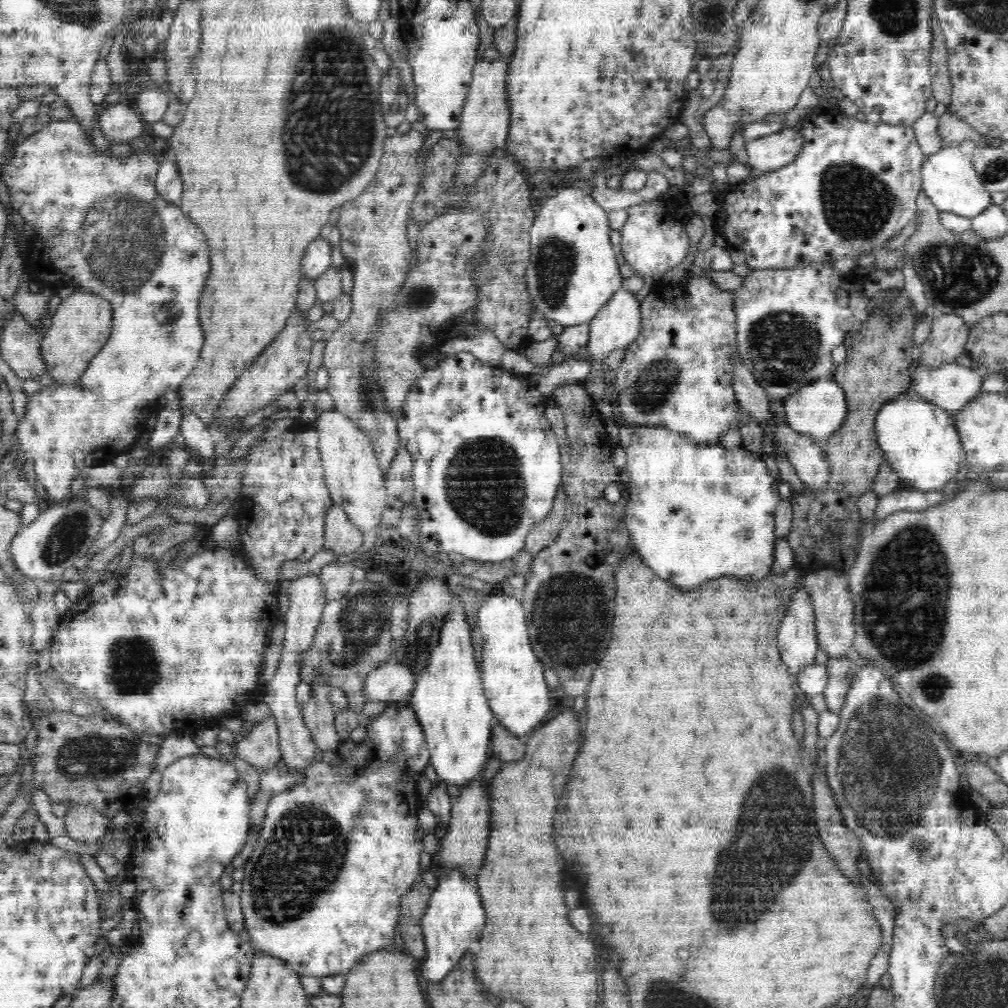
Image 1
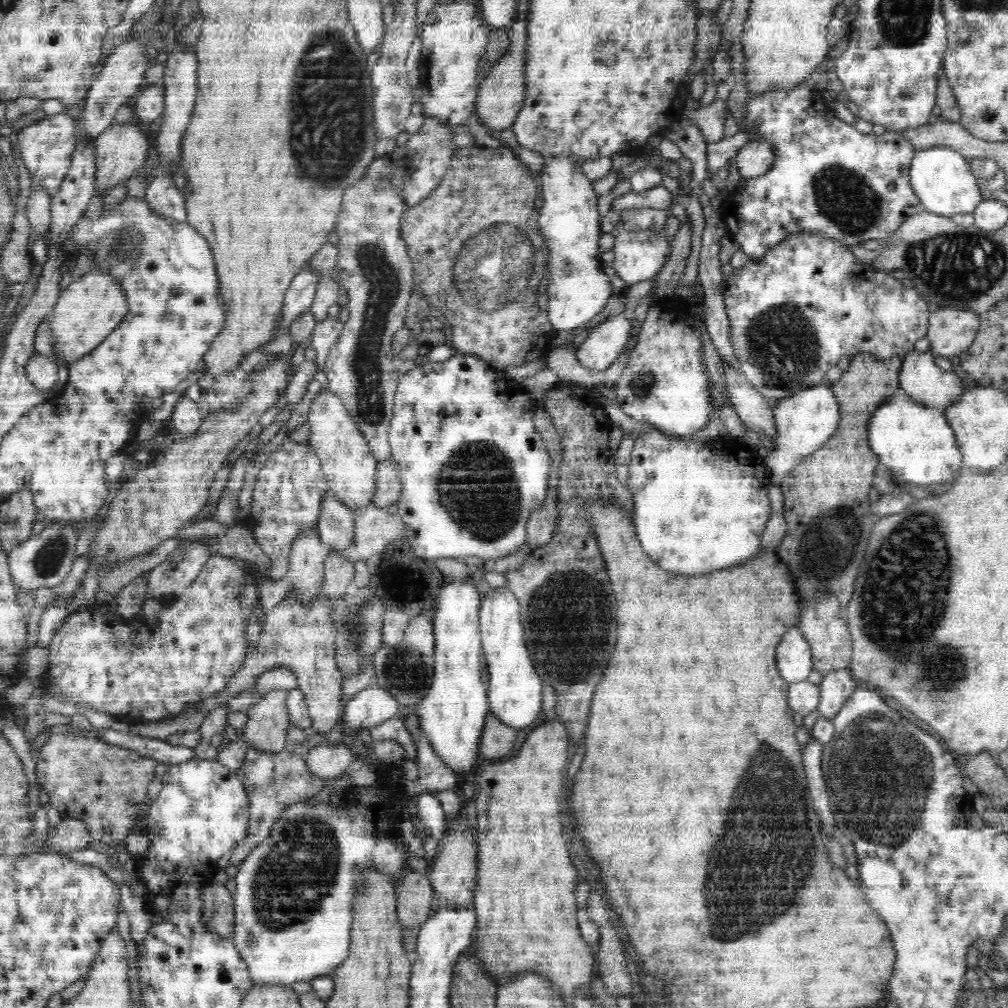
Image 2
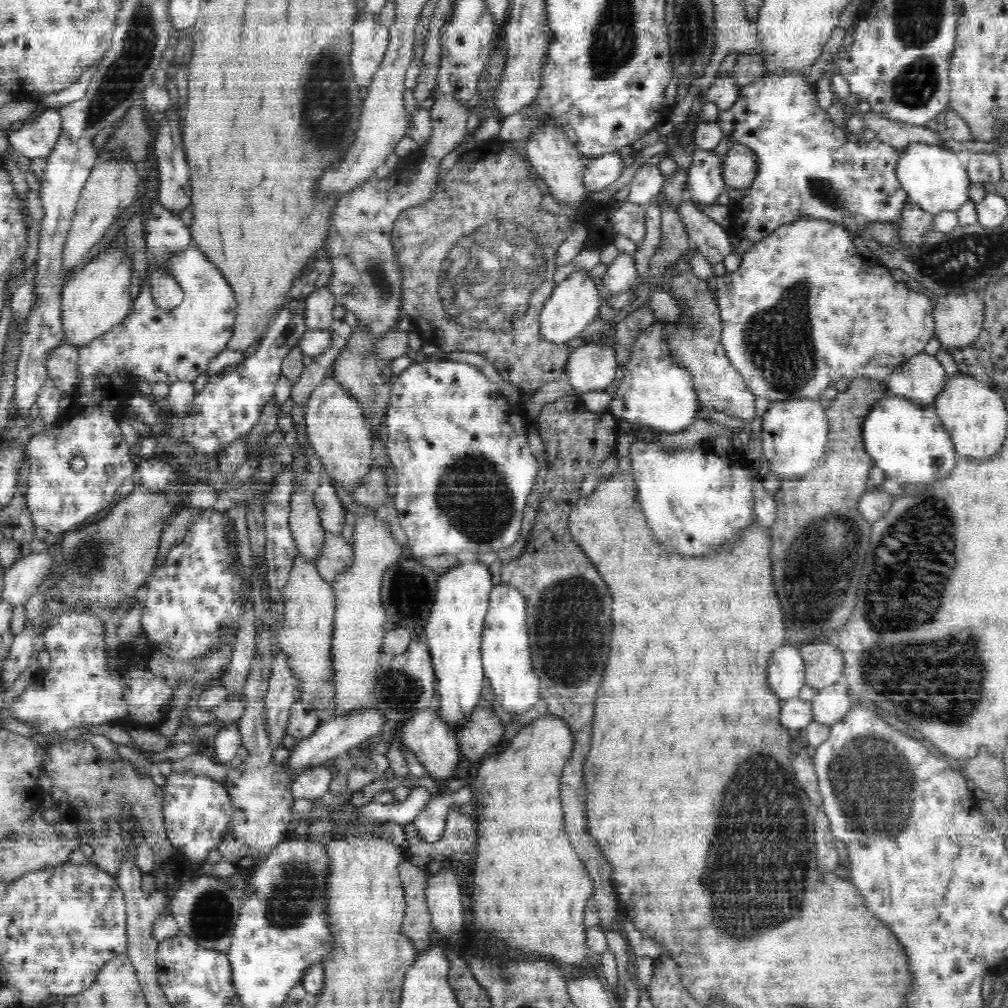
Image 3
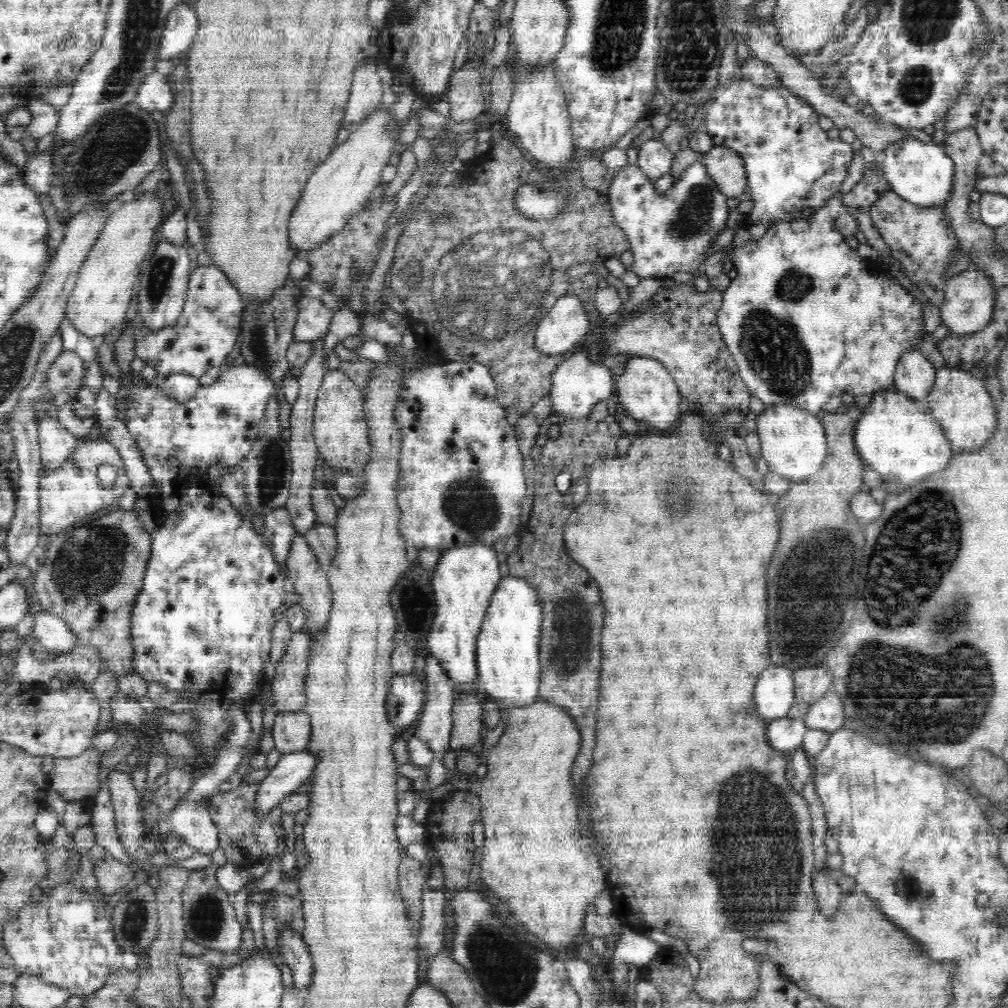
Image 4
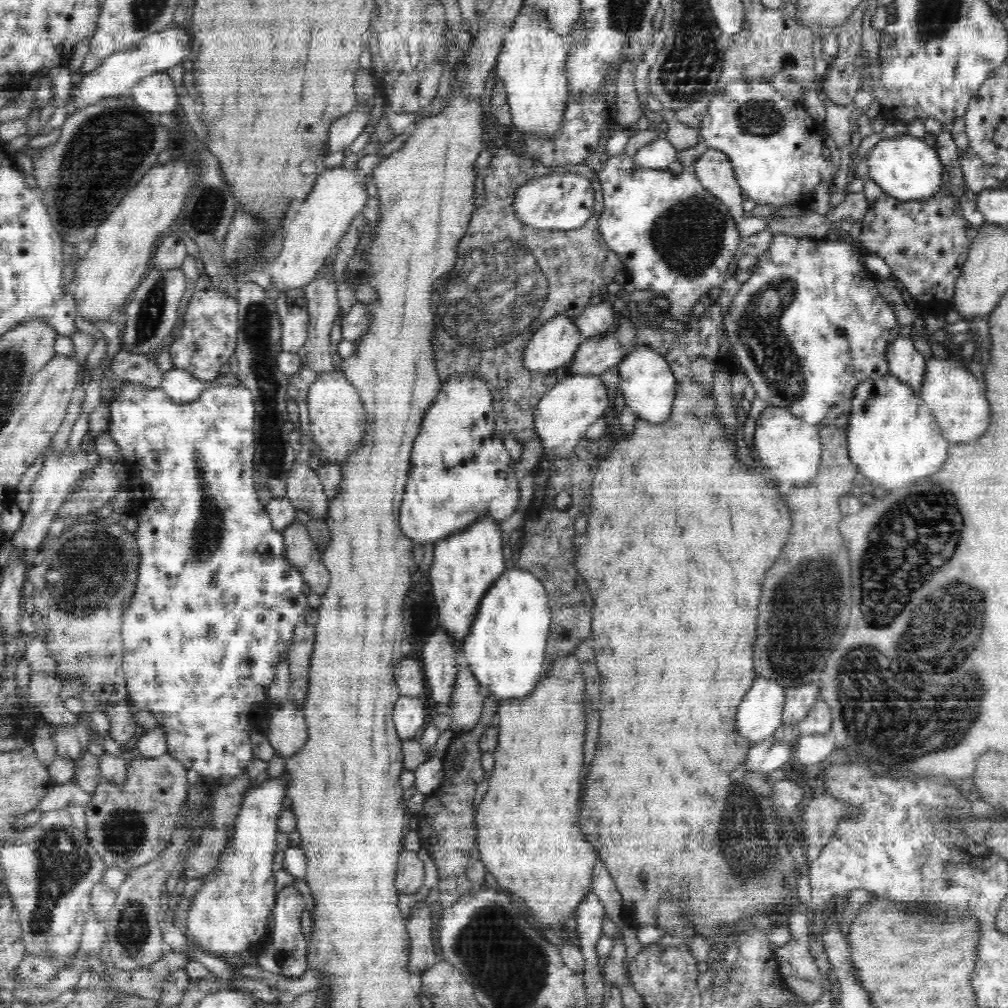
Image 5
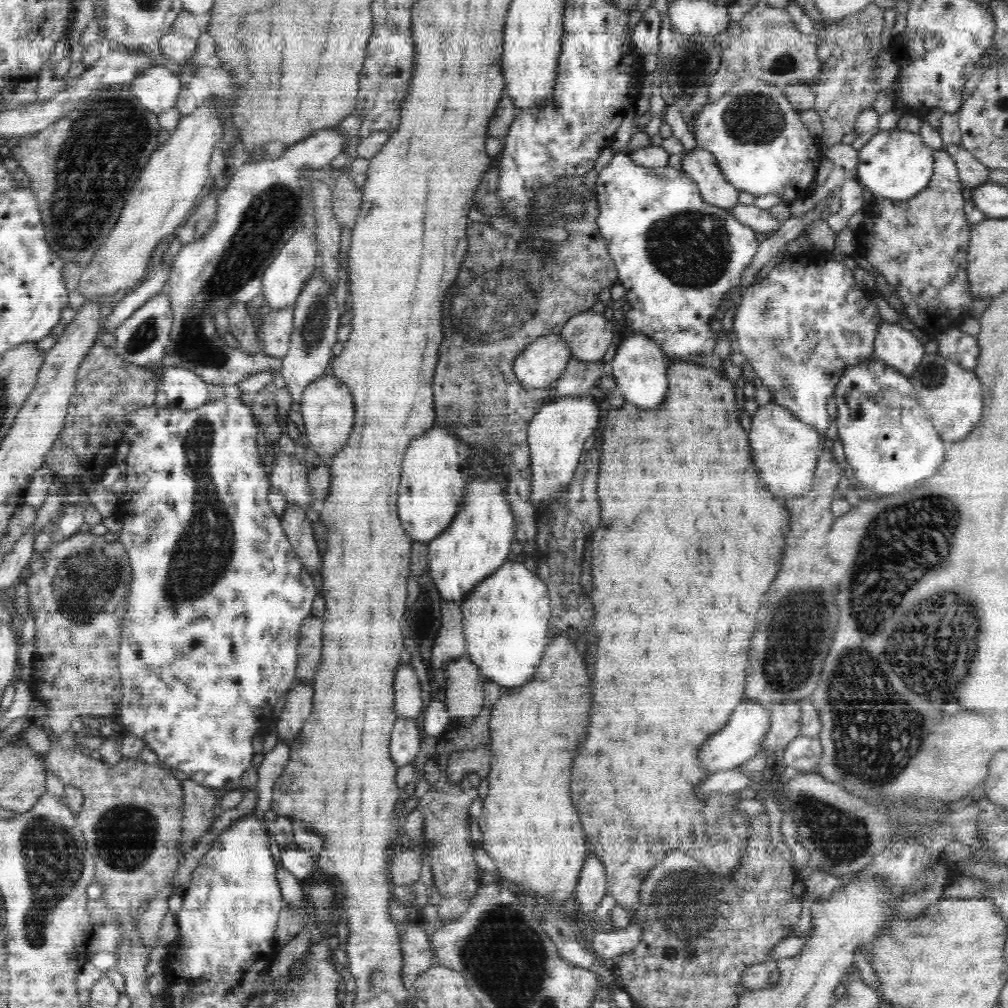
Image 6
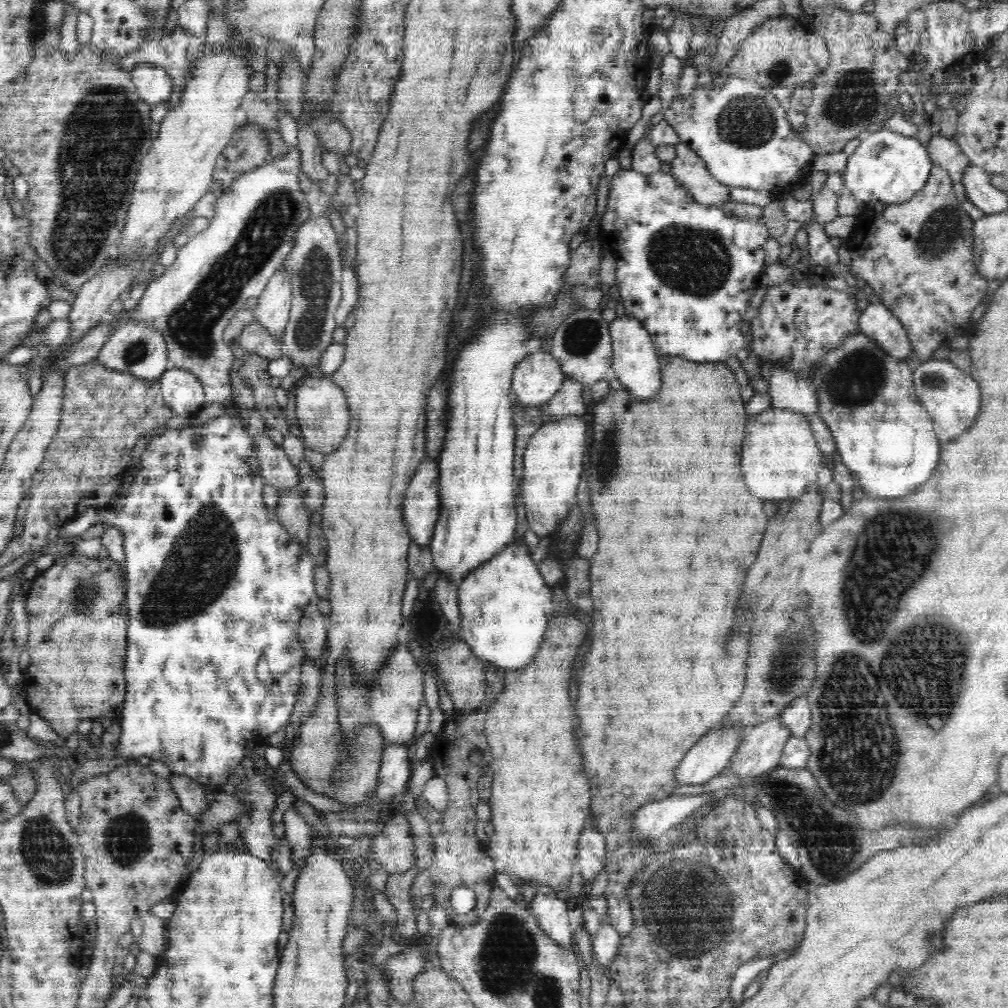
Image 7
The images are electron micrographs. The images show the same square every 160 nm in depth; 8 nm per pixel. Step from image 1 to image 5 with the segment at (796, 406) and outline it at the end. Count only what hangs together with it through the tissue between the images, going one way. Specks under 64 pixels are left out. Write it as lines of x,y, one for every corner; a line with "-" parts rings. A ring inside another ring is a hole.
771,405
756,419
753,434
755,454
758,454
760,462
778,479
778,492
783,499
792,488
802,487
817,476
822,460
819,429
819,426
804,422
789,411

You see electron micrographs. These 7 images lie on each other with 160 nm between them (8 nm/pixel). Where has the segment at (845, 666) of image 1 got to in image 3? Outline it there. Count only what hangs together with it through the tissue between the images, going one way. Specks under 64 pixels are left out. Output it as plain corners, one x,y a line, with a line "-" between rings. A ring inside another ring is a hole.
843,681
819,690
810,701
813,721
831,726
838,722
851,708
852,697

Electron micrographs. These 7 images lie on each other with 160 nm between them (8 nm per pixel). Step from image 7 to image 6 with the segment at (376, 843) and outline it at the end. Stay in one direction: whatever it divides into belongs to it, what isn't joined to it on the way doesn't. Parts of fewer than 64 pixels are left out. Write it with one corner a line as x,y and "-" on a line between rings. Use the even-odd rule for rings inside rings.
398,844
398,848
392,850
392,866
389,871
392,884
407,886
418,881
422,868
421,860
421,853
406,849
402,844

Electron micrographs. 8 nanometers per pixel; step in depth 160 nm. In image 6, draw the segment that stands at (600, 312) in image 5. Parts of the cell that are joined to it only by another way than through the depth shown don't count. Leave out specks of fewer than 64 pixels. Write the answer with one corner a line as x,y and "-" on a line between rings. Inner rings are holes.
584,311
575,314
564,325
560,335
572,350
572,359
580,363
602,361
614,338
614,328
609,314

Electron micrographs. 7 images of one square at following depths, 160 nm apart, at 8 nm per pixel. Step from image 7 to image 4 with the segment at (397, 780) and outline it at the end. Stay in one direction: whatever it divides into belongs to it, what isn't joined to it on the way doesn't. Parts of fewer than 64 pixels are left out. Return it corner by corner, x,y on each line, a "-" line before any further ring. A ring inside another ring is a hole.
395,673
385,694
385,712
396,728
415,725
425,704
424,684
418,674

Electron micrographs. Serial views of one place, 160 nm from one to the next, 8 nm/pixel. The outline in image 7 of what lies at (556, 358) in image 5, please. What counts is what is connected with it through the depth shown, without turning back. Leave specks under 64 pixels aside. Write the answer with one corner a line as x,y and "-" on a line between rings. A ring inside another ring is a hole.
533,348
514,368
511,391
524,408
546,406
566,380
559,360
542,349

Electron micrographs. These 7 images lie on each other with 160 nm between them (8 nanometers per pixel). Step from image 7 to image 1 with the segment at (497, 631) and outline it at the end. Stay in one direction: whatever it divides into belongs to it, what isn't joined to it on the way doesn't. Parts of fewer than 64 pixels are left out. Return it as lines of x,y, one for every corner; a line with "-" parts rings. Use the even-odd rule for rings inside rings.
487,591
476,618
483,638
483,661
479,669
485,697
497,723
524,739
545,722
550,710
550,690
544,681
545,668
531,642
520,598

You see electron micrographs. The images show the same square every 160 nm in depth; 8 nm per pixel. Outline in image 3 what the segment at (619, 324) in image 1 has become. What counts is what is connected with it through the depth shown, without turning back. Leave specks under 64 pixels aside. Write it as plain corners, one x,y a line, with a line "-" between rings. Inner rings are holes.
580,346
572,352
565,367
564,378
568,379
576,394
606,391
615,379
618,361
615,346

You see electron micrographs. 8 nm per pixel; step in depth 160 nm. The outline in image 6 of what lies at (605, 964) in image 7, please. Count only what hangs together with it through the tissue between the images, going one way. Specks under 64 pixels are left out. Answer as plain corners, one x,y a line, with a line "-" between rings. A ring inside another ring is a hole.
630,924
624,928
610,928
609,930
594,933
589,949
597,956
616,960
618,956
632,950
641,939
640,926

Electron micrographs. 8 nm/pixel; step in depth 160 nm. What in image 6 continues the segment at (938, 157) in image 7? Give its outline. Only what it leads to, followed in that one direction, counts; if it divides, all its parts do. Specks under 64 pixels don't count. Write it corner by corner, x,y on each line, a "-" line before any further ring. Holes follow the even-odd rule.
943,146
941,149
946,149
959,167
959,177
961,185
973,189
978,185
983,185
988,182
990,168
984,166
979,160
966,149
959,146

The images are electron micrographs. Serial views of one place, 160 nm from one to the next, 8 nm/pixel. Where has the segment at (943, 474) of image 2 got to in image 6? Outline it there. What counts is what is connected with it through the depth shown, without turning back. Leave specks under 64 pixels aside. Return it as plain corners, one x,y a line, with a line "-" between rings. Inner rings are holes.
875,360
872,364
856,363
855,366
848,367
832,396
838,409
836,426
839,438
849,462
851,475
858,479
860,487
871,492
874,490
880,496
894,494
906,486
930,478
942,464
946,454
944,444
947,446
947,443
940,438
938,429
921,406
909,377
884,364
884,361

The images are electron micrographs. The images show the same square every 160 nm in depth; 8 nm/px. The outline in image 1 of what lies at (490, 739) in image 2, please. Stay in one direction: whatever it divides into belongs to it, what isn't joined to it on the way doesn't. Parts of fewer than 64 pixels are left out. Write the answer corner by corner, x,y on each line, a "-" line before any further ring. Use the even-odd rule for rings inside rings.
496,723
491,730
490,755
502,762
520,761
526,754
525,739

